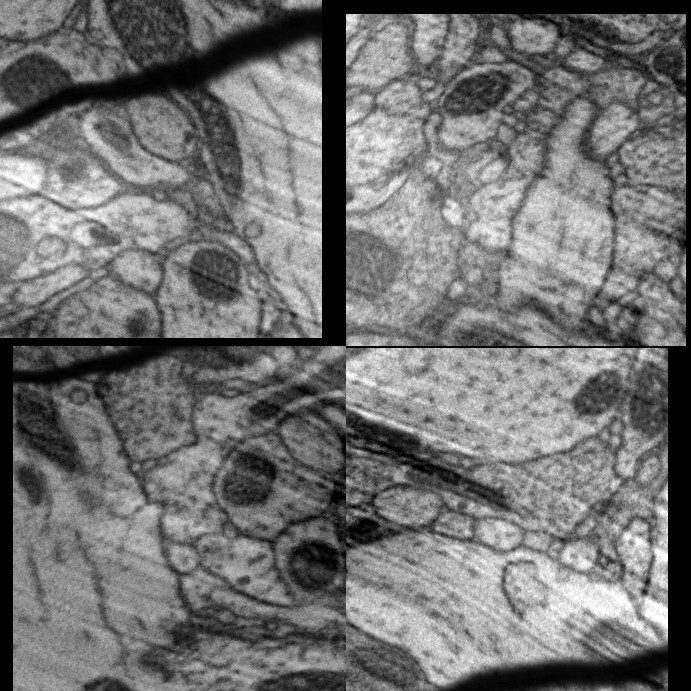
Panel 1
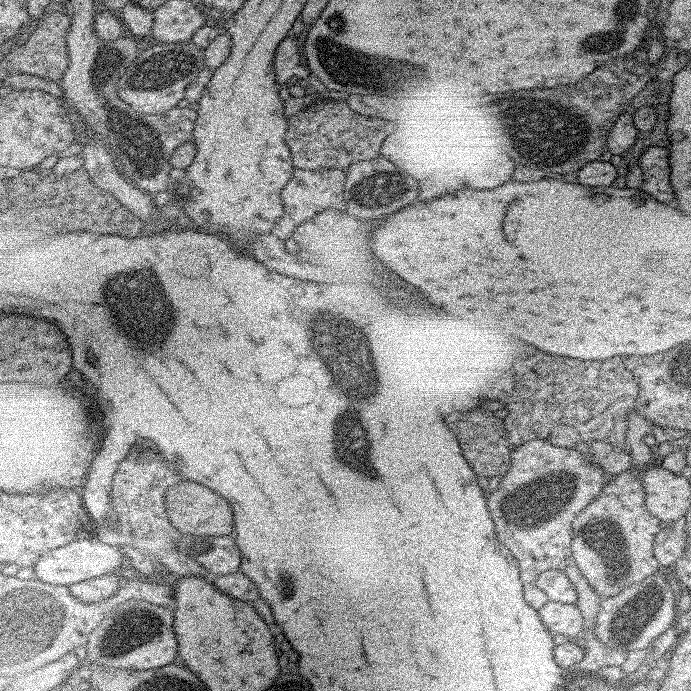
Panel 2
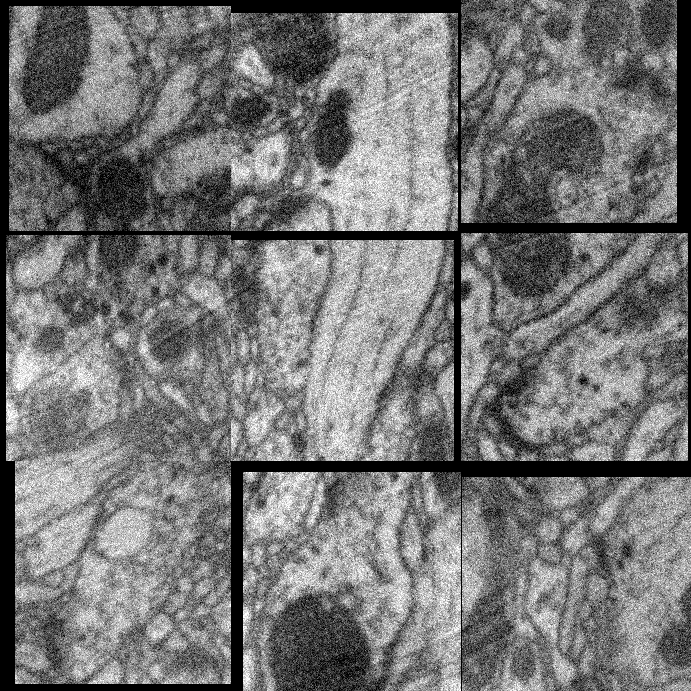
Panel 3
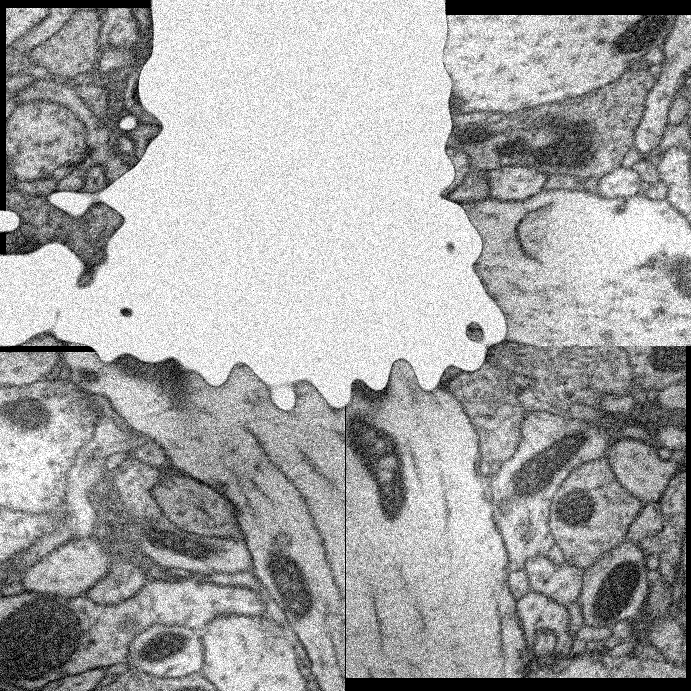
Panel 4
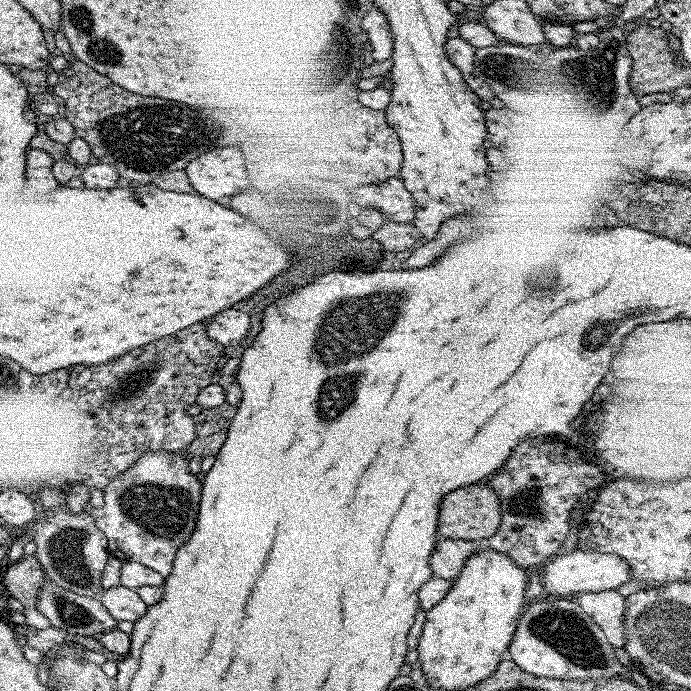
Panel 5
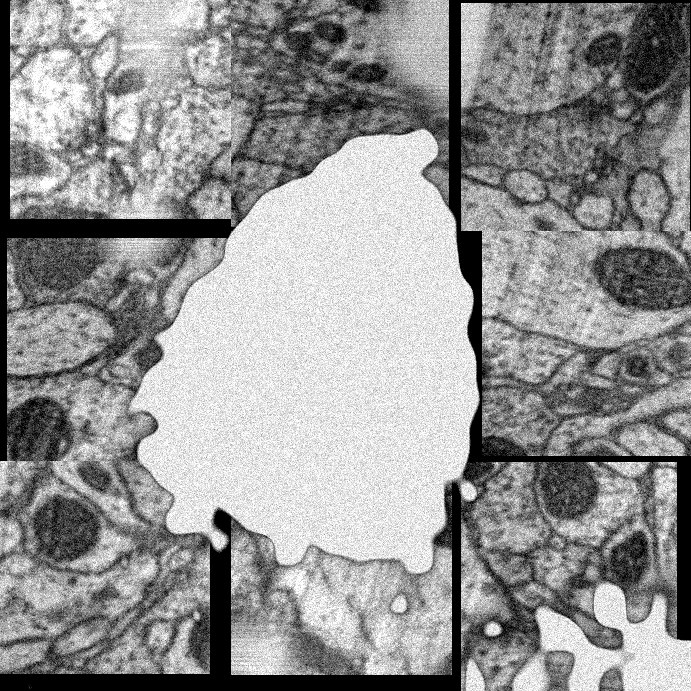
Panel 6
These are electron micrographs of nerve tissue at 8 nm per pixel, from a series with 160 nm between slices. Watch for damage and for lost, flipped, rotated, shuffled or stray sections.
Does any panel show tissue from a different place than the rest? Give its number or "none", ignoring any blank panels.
3

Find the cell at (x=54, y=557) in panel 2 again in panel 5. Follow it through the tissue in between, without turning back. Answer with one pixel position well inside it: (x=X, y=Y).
(x=578, y=571)

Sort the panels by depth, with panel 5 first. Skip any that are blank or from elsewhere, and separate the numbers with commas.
5, 2, 4, 1, 6

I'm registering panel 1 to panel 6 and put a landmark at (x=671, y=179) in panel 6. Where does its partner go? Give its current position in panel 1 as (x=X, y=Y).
(x=659, y=530)

